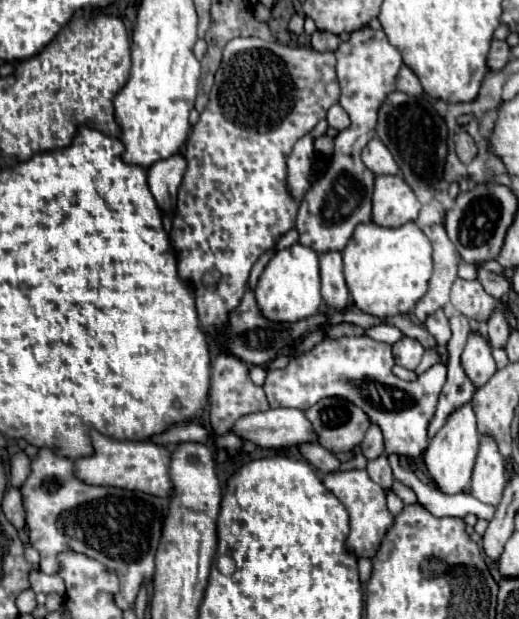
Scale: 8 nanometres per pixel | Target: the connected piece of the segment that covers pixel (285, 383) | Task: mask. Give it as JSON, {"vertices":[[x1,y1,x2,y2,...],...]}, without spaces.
{"vertices":[[325,337,311,351,293,357,287,367,269,371,265,377,265,395,271,407,293,407,307,411,319,399,339,397,361,407,369,421,383,431,385,457,369,461,367,473,383,489,391,490,394,479,387,461,389,453,419,457,427,449,427,427,437,405,437,397,447,379,447,365,437,363,417,381,401,381,393,375,392,346,361,337]]}

